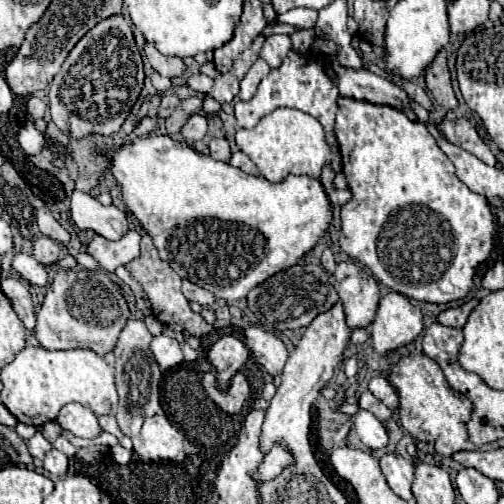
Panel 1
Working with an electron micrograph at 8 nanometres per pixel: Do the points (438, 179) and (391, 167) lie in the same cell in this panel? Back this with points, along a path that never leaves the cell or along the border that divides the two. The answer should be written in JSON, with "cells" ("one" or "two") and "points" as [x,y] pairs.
{"cells":"one","points":[[430,185]]}

